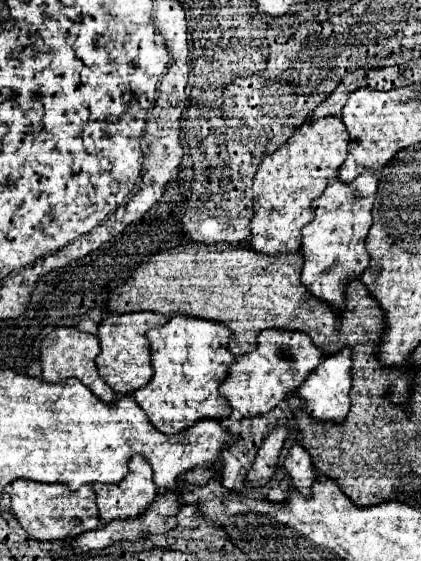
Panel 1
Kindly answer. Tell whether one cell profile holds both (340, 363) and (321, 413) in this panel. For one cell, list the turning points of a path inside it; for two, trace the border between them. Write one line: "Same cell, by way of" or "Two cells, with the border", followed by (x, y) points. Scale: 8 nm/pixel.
Same cell, by way of (332, 388)

